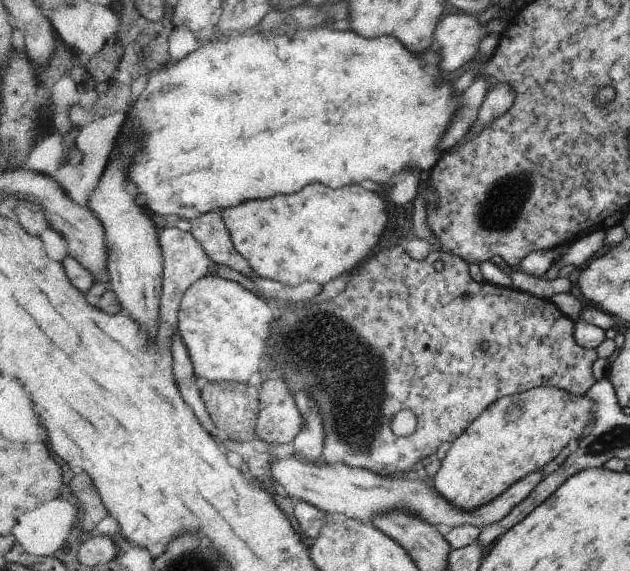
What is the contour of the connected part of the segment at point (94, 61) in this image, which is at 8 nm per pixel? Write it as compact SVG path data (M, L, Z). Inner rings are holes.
M113 39L109 40L106 48L102 49L102 51L98 51L94 57L90 57L89 60L85 59L85 68L94 83L98 84L108 79L112 79L112 73L116 70L116 67L118 67L120 59L122 59L122 51L124 51L125 56L125 50L123 49L123 46L118 43L118 41L114 41Z

